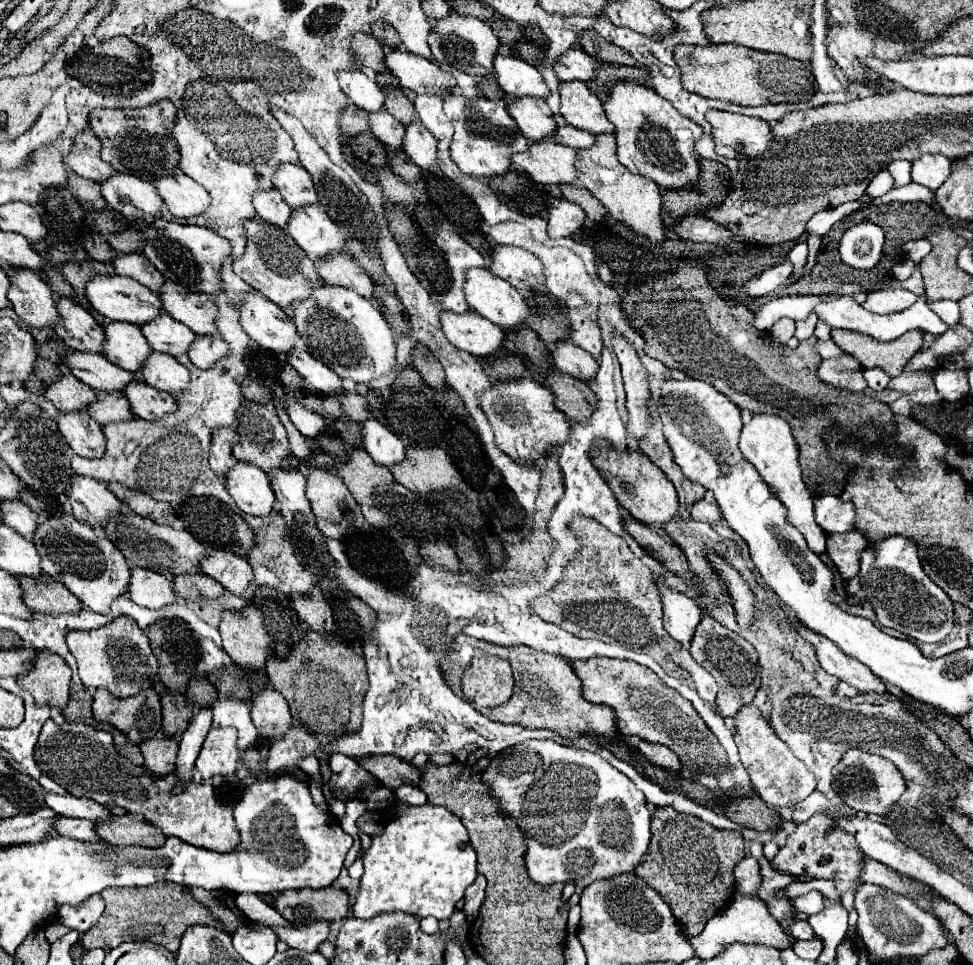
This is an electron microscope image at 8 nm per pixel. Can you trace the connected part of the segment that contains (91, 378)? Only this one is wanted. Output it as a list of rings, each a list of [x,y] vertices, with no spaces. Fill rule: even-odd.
[[[67,351],[61,357],[61,363],[93,391],[119,391],[135,379],[135,373],[129,373],[113,363],[109,363],[101,353],[87,351]]]

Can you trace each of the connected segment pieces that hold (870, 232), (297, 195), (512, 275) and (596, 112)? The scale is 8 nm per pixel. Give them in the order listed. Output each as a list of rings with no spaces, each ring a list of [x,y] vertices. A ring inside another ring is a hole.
[[[861,223],[845,231],[838,248],[841,261],[853,269],[873,269],[883,253],[883,229]]]
[[[281,163],[273,175],[273,185],[281,191],[283,199],[291,207],[317,203],[313,181],[309,173],[297,163]]]
[[[493,243],[489,271],[497,277],[503,277],[523,293],[531,291],[535,285],[541,285],[545,279],[541,261],[533,253],[513,245]]]
[[[567,81],[559,85],[561,95],[561,115],[565,123],[585,129],[593,135],[601,133],[613,133],[613,125],[605,117],[605,111],[601,107],[601,101],[595,93],[587,89],[581,81]]]

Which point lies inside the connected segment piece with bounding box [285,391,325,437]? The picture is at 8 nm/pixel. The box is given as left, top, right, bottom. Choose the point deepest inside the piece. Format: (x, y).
(310, 424)

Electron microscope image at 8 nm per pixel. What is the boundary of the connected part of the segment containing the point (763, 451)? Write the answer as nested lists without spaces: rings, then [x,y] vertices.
[[[753,415],[751,421],[745,423],[745,427],[741,431],[738,446],[743,457],[754,465],[755,469],[759,471],[759,475],[765,479],[765,483],[773,489],[777,499],[787,507],[787,519],[805,537],[807,547],[815,555],[825,553],[827,535],[815,523],[813,495],[805,489],[805,483],[803,483],[803,477],[801,477],[801,467],[799,467],[799,457],[797,457],[797,445],[793,441],[789,425],[781,417]]]

